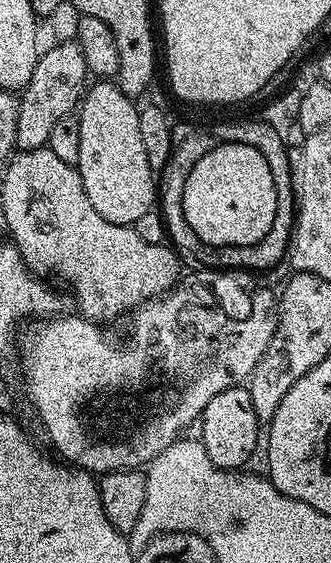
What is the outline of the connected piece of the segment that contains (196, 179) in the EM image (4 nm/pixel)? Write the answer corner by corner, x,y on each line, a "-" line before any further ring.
239,142
217,143
187,175
187,183
181,188
181,210
187,223
199,239
208,245
224,247
226,245
254,245
267,231
271,231
276,207
275,183
271,179
271,170
267,160
263,159
255,147
241,145

